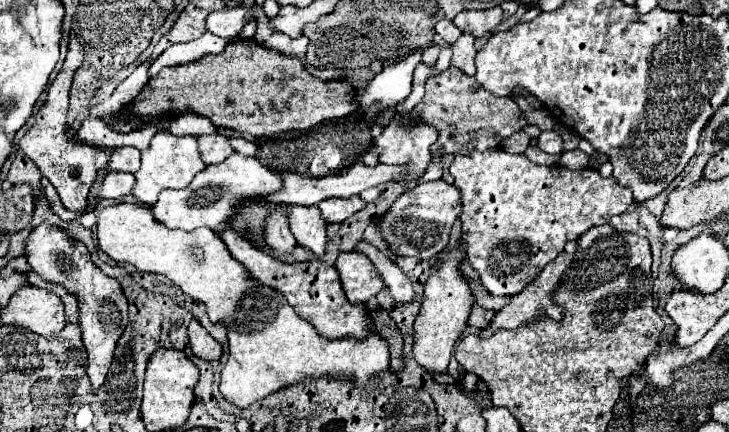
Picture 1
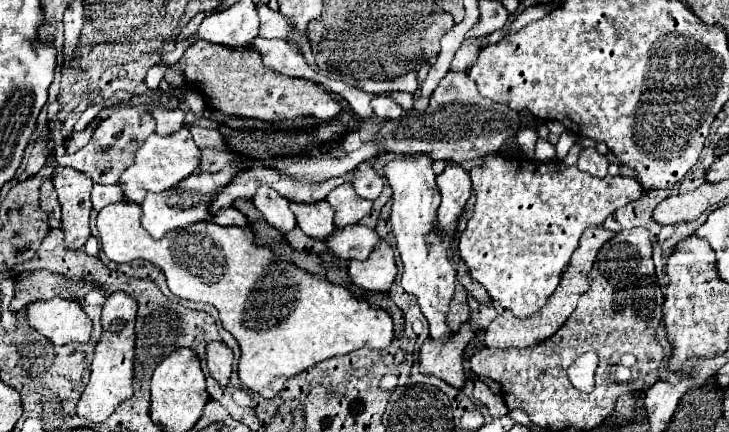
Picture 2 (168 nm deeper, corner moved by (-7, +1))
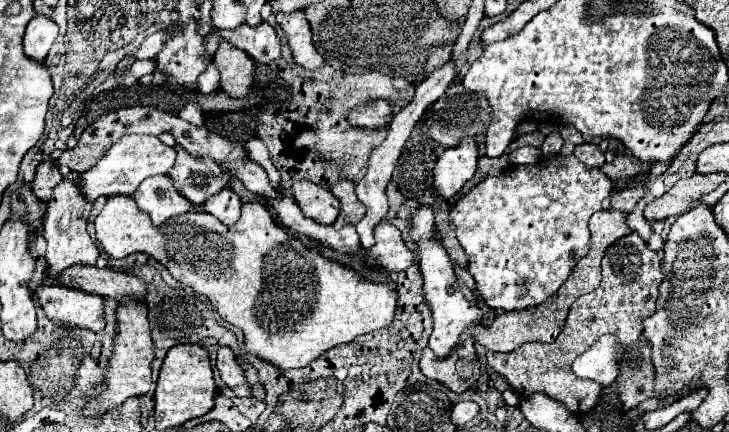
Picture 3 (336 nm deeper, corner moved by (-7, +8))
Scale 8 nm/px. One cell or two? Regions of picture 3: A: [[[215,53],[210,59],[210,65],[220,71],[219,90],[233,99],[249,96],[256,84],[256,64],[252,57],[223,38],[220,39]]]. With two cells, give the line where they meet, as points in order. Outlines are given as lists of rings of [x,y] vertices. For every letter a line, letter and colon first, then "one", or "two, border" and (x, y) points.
A: one

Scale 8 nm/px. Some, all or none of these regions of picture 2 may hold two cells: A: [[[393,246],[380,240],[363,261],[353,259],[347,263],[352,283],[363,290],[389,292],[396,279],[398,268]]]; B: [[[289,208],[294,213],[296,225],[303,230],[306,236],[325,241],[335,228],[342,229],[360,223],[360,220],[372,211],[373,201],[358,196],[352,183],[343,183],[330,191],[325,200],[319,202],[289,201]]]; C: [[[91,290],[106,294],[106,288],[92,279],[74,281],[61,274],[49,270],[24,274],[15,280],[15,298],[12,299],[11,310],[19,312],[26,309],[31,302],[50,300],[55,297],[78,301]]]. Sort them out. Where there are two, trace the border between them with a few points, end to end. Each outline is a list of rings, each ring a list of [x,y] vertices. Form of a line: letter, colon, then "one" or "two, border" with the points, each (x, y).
A: one
B: two, border (325, 198), (334, 210), (333, 221), (336, 227)
C: one

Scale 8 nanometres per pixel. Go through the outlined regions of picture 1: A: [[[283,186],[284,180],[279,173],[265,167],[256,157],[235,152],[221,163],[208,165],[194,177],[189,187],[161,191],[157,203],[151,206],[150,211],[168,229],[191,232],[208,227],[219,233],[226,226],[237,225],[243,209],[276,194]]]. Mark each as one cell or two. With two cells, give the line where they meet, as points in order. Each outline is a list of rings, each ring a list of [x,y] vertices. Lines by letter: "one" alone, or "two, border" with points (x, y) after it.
A: one

